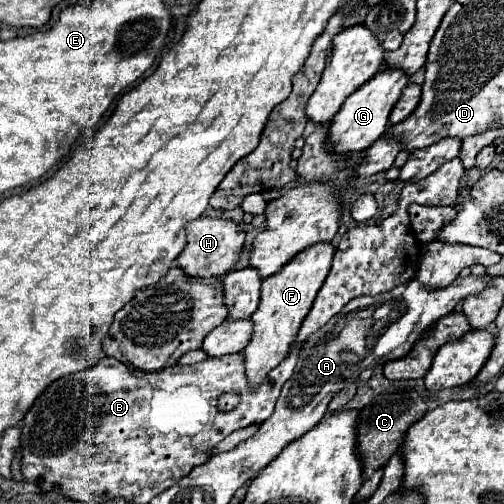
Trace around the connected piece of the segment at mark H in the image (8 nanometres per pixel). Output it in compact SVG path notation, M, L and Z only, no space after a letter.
M198 218L196 222L188 224L188 244L178 256L180 268L188 276L200 276L200 278L222 278L228 274L228 270L240 260L242 248L244 248L246 232L240 224L234 220L224 218Z

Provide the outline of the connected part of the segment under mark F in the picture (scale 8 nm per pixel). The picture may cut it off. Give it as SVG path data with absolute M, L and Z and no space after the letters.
M320 242L314 246L304 248L302 252L296 254L290 262L286 262L276 274L264 278L262 282L262 296L260 296L260 306L252 314L254 322L254 332L250 344L244 348L244 358L246 358L246 376L252 386L262 382L274 366L282 362L286 352L290 350L290 344L294 342L298 328L306 314L312 308L312 302L322 288L324 278L330 272L330 264L334 258L336 248L330 242Z

